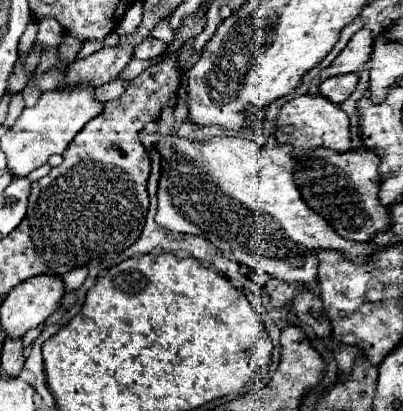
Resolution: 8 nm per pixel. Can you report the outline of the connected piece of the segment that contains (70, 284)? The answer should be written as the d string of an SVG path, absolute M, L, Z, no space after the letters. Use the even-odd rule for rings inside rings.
M83 266L83 268L75 268L75 270L65 272L65 274L61 276L61 280L63 280L63 284L65 284L65 292L77 290L77 288L83 284L85 278L87 278L87 268L85 268L85 266Z

